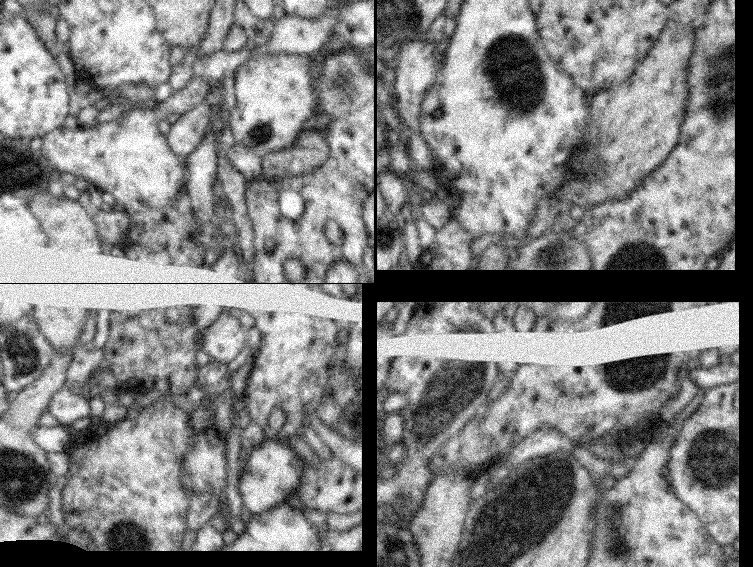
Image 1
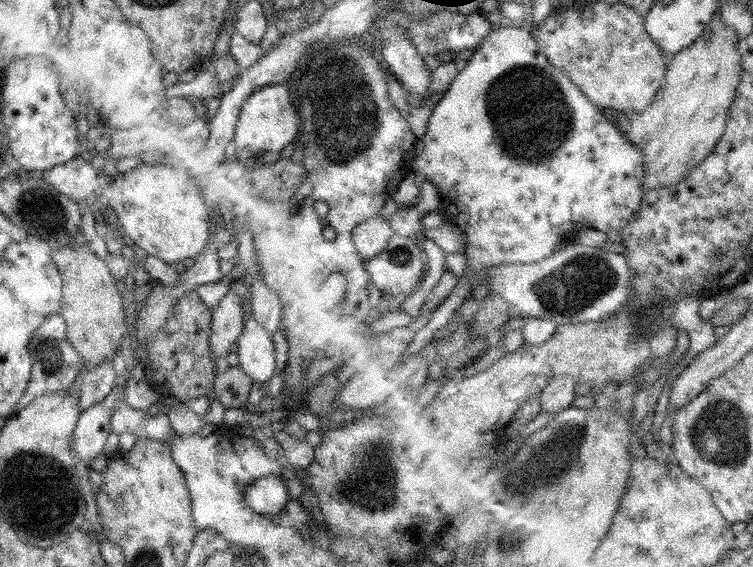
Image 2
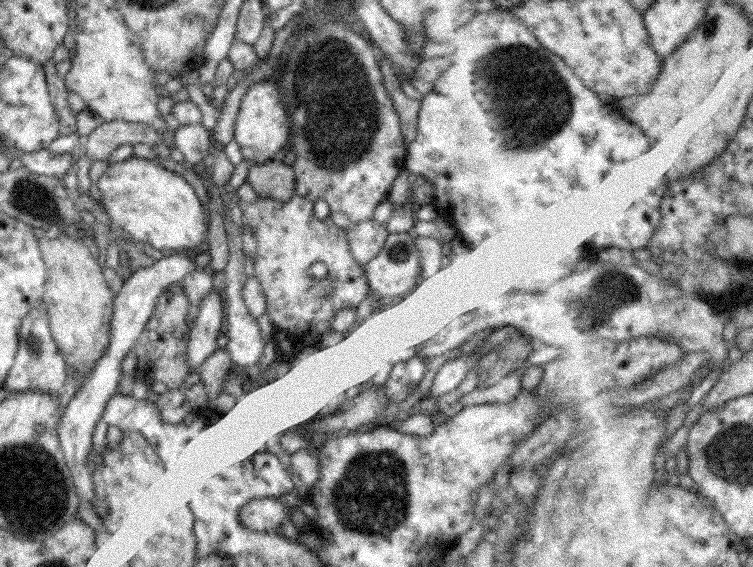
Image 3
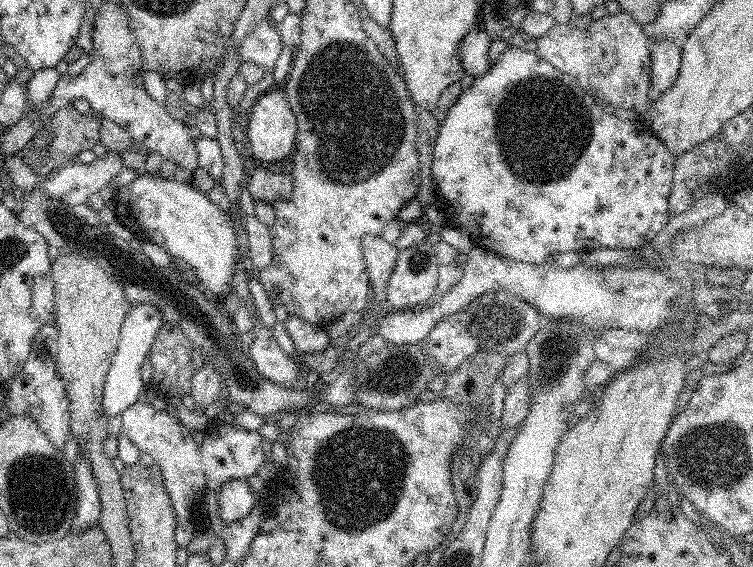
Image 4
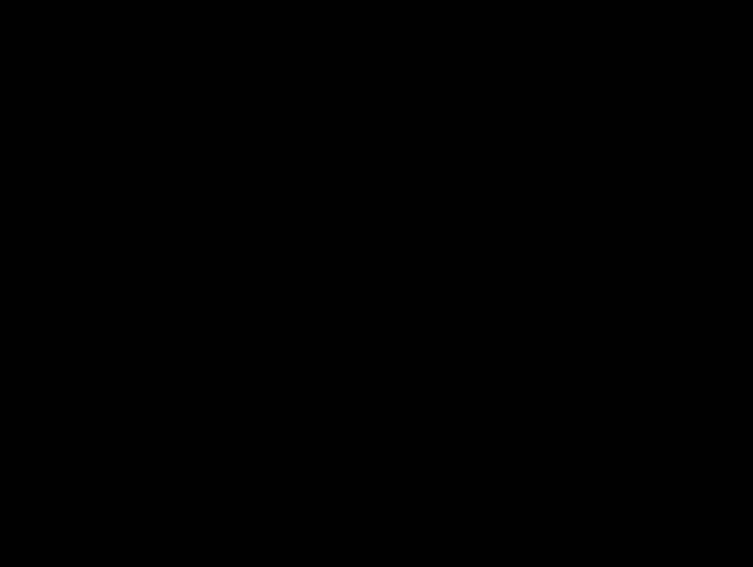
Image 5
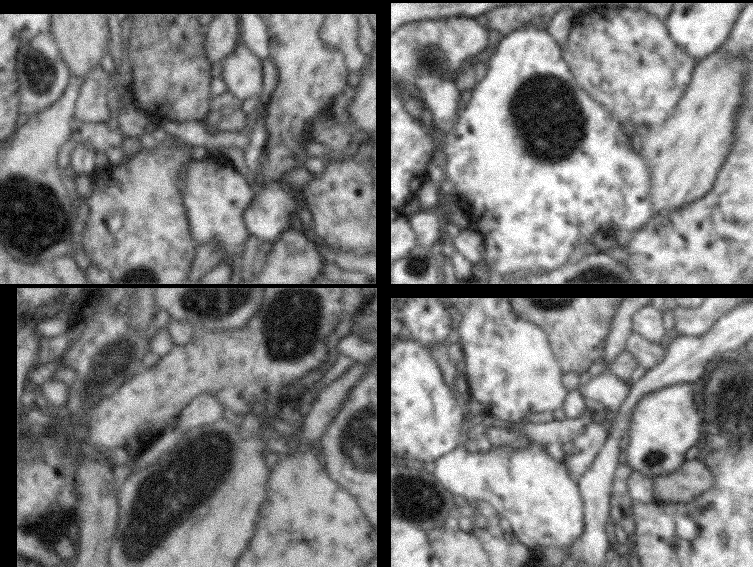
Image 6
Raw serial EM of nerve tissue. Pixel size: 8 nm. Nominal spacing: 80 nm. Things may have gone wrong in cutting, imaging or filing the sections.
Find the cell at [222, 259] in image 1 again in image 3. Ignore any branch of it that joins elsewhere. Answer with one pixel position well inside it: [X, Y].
[205, 332]

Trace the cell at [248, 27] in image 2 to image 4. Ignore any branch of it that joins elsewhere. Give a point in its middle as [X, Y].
[263, 45]

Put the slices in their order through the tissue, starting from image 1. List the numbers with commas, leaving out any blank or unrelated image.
1, 6, 2, 3, 4

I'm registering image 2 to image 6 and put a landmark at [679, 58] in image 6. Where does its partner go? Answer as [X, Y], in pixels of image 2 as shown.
[659, 50]

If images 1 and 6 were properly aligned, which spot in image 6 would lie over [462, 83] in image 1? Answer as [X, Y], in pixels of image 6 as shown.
[494, 121]

